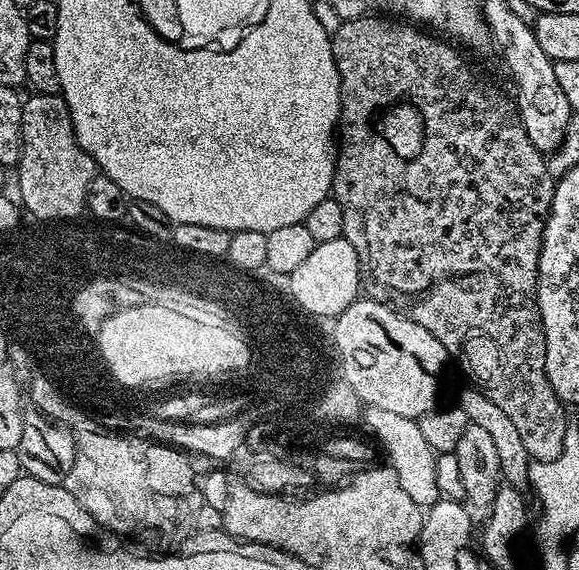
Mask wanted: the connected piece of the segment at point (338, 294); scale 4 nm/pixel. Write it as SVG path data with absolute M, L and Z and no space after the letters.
M343 236L331 239L331 243L317 243L315 251L311 251L309 258L300 267L297 277L293 277L289 285L289 293L298 310L306 309L317 317L334 319L339 311L358 300L362 292L359 255L355 255L355 247L351 247L351 243L347 243Z

